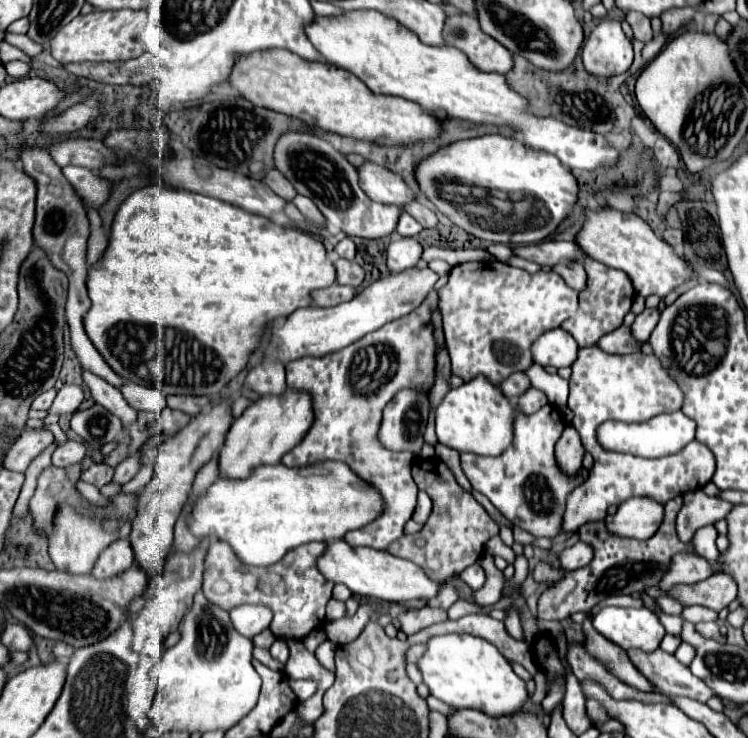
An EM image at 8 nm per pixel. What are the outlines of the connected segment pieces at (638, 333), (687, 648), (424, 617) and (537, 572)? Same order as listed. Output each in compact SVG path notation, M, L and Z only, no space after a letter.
M646 308L642 314L636 316L632 324L632 334L638 338L638 342L646 342L650 338L650 332L656 328L660 320L660 310L658 308Z
M682 642L674 656L676 656L682 664L690 664L690 662L694 660L694 656L696 656L696 648L694 648L692 644L688 644L688 642Z
M424 606L420 610L406 610L398 616L400 630L404 634L416 634L426 626L432 626L432 624L438 624L438 622L444 622L444 620L448 620L446 610L430 608L430 606Z
M538 564L532 572L532 576L538 580L538 582L558 582L562 578L562 570L554 570L550 568L548 564Z

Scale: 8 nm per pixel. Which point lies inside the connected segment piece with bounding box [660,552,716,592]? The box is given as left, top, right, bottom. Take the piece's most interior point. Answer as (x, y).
(685, 568)

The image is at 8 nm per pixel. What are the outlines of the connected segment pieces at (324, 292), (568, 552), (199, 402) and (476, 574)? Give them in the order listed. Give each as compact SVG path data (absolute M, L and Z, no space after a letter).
M332 284L330 288L322 288L322 290L312 292L316 306L336 306L336 304L352 300L354 296L356 296L356 288L340 286L340 284Z
M576 542L574 546L566 548L566 550L560 554L560 564L562 564L566 570L582 568L582 566L586 566L590 560L592 560L592 546L588 546L586 542Z
M168 396L168 406L170 408L182 410L190 416L196 416L208 404L210 404L208 396Z
M472 564L472 566L468 566L468 570L464 570L464 572L460 574L460 578L462 578L472 590L482 588L484 582L486 582L486 574L484 574L484 570L482 570L480 564Z

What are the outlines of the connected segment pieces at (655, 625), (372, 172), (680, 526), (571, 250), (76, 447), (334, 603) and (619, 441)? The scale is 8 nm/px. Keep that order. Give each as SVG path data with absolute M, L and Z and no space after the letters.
M604 608L592 618L592 626L598 634L618 644L622 650L638 648L654 652L666 630L660 620L648 608Z
M364 162L358 168L360 186L368 194L370 200L380 204L394 204L398 208L404 206L404 202L410 202L414 198L412 190L404 184L404 180L394 174L392 170L386 170L384 166L378 166L374 162Z
M702 490L684 494L684 506L678 512L676 532L682 542L690 542L694 532L706 524L714 524L732 510L732 504L714 496L706 496Z
M546 240L546 242L538 242L538 244L526 244L526 246L514 246L512 254L520 256L524 260L536 262L540 266L554 266L556 262L584 258L584 254L576 246L576 242L556 242L556 240Z
M68 440L66 444L58 446L52 454L52 464L54 466L60 466L60 468L66 468L70 466L72 462L80 462L82 458L86 456L86 446L80 444L80 442L72 442Z
M332 598L332 600L328 602L328 606L326 606L326 618L328 618L328 620L338 620L338 618L344 618L344 614L346 614L344 602Z
M672 412L672 414L656 416L644 424L626 424L612 420L602 422L602 426L598 426L596 430L596 438L600 446L604 446L604 450L626 452L644 458L660 458L682 450L688 442L694 440L694 432L696 432L696 422L692 422L692 418L688 418L684 412Z

